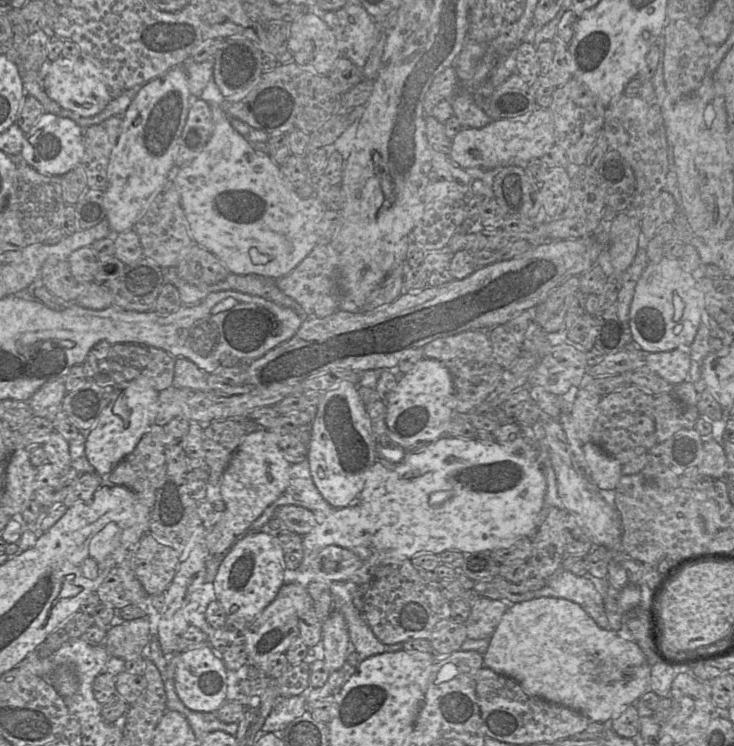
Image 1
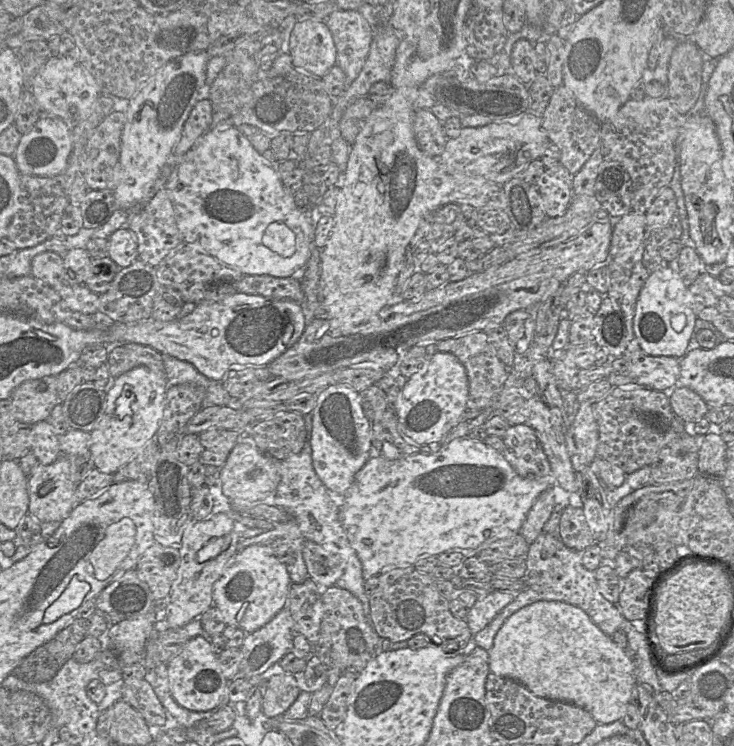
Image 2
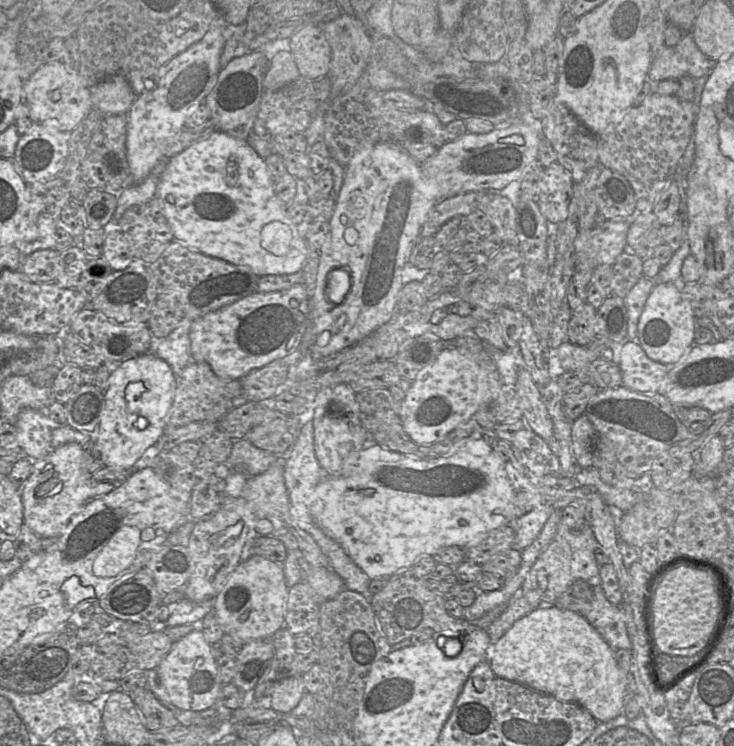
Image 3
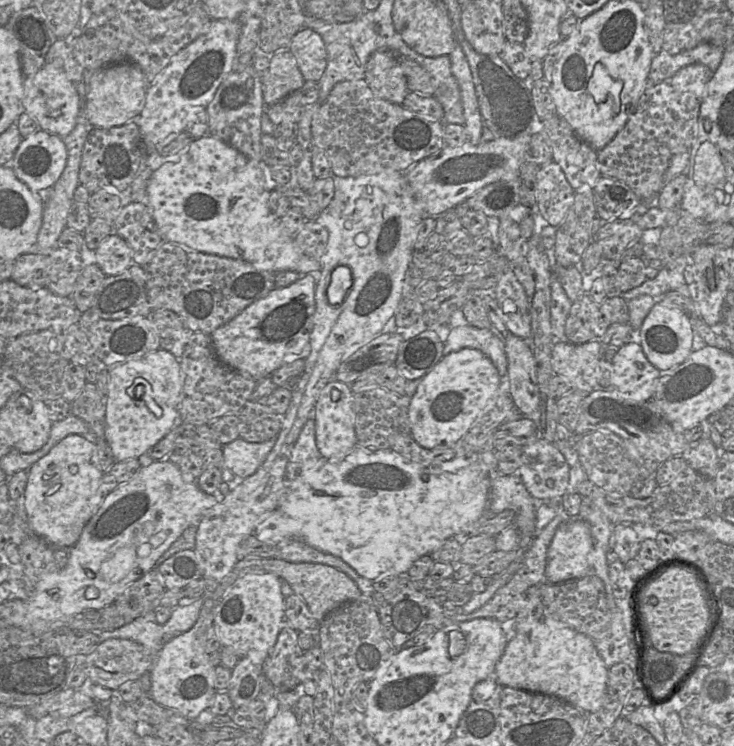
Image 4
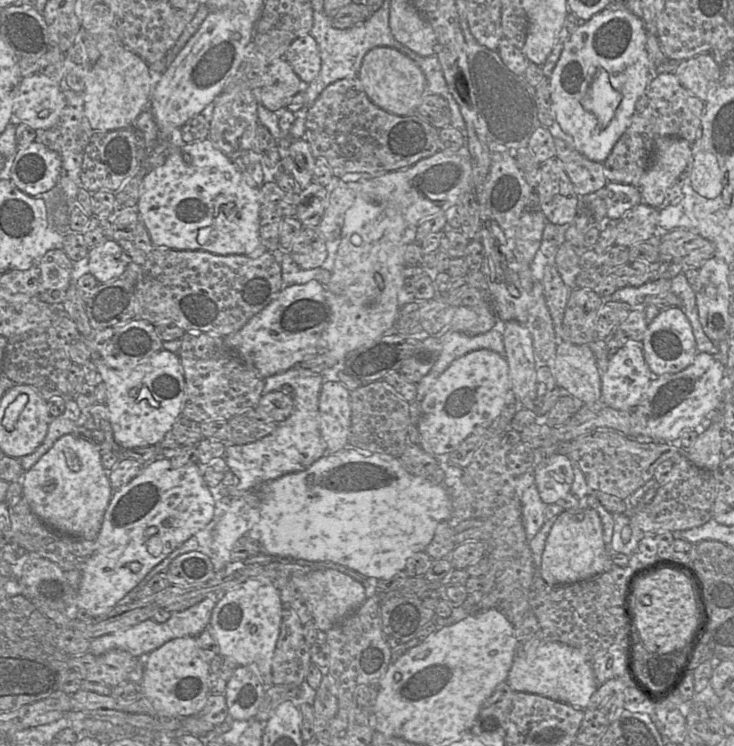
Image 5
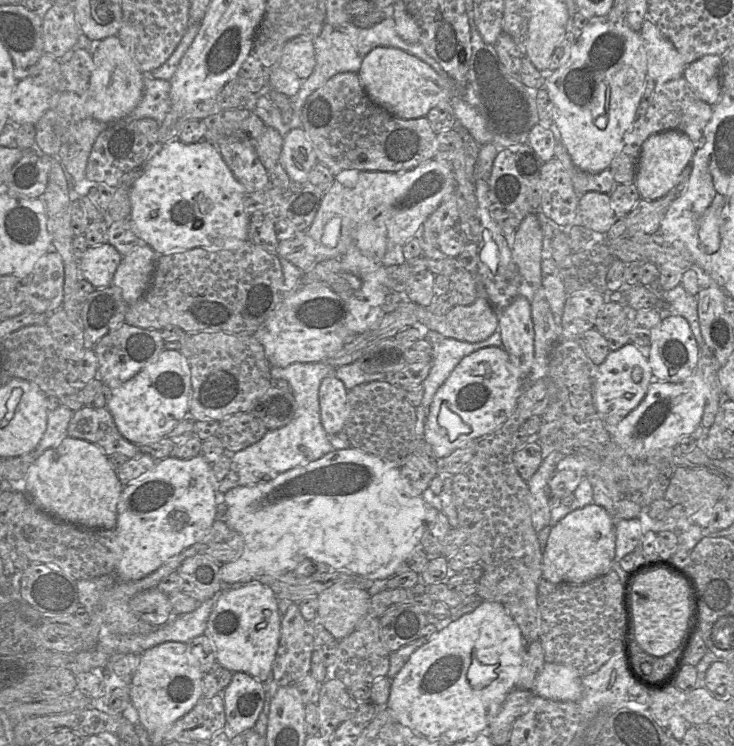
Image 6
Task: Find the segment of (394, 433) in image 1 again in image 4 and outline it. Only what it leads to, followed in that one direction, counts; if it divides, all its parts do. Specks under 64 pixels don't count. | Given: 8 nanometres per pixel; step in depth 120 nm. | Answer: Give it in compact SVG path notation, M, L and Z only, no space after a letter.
M463 348L443 356L420 381L411 397L408 418L412 438L423 448L454 447L495 406L501 377L482 352Z

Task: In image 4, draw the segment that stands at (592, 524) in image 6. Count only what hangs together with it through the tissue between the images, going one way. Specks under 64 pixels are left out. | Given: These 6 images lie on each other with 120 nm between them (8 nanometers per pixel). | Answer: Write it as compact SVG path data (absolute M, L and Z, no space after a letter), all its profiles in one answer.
M575 520L561 524L547 552L547 581L558 584L588 576L587 556L592 547L591 529L587 522Z

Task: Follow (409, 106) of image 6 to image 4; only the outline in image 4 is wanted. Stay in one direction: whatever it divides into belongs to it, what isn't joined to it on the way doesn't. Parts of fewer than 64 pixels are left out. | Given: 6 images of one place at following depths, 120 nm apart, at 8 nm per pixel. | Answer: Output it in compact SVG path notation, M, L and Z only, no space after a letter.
M389 50L375 51L365 69L365 81L374 95L402 105L409 90L397 56Z

